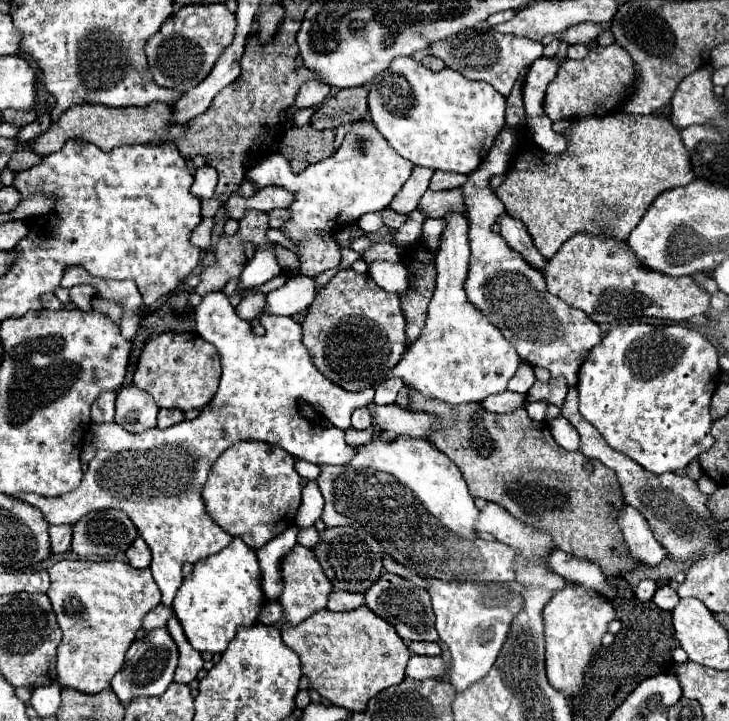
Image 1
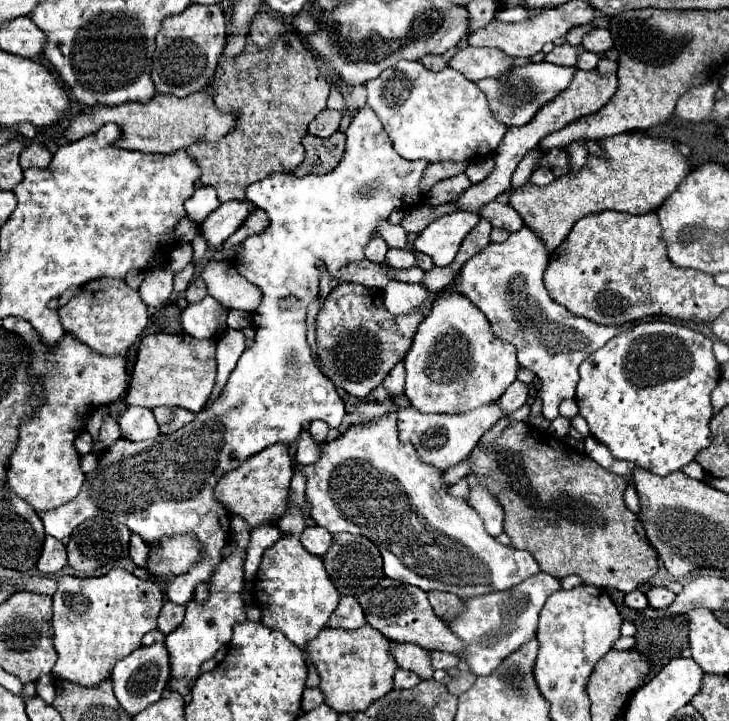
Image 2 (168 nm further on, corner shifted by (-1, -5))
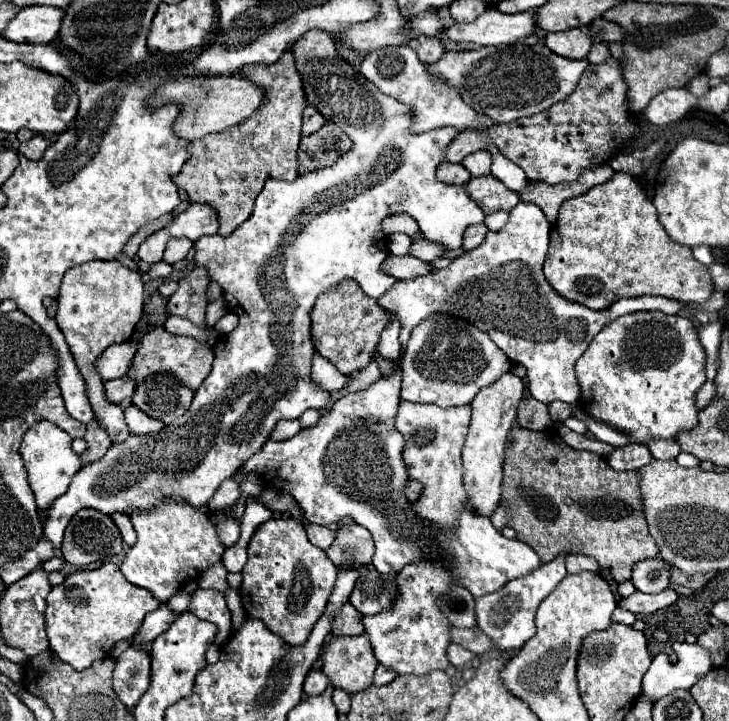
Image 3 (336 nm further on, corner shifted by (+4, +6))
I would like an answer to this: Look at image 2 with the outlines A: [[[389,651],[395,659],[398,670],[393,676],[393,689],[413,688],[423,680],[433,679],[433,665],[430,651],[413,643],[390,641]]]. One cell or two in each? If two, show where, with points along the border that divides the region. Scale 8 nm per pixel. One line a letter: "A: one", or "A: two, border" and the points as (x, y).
A: two, border (398, 668), (401, 667), (412, 671), (421, 680)

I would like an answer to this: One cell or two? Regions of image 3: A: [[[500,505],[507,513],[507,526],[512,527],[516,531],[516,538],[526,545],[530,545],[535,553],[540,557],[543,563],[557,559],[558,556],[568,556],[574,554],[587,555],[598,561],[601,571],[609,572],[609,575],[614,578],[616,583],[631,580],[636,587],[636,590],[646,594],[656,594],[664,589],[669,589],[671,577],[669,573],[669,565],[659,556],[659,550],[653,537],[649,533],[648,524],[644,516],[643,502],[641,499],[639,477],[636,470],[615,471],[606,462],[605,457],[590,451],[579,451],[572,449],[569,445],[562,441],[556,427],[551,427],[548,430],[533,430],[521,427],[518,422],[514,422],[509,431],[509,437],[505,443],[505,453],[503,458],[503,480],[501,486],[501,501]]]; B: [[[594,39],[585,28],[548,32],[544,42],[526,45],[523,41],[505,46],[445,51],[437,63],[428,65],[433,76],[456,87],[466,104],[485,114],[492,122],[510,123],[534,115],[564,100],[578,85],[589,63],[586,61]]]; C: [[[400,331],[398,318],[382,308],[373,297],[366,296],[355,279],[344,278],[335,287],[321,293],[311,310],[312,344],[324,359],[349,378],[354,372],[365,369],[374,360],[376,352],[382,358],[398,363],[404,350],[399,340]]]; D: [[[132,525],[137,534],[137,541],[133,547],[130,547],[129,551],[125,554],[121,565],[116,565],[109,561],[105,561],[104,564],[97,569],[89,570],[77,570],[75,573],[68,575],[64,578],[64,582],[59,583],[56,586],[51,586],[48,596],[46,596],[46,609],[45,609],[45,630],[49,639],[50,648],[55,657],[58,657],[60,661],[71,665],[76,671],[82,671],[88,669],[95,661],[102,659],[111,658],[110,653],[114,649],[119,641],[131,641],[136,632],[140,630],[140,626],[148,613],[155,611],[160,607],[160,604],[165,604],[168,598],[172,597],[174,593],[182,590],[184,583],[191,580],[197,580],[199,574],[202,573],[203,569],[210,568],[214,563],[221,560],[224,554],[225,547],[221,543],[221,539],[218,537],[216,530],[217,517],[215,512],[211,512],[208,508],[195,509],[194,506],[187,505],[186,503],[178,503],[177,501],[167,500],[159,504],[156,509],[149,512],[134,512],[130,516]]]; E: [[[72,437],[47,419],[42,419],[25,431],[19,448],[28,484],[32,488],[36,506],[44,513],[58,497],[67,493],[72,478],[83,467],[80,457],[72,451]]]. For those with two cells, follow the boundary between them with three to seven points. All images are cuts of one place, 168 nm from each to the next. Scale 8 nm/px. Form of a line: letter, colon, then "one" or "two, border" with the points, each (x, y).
A: two, border (659, 556), (640, 560), (631, 570), (631, 579)
B: two, border (544, 41), (551, 50), (561, 56), (577, 59), (585, 58)
C: two, border (390, 313), (388, 315), (389, 321), (379, 336), (377, 351)
D: two, border (119, 566), (121, 573), (131, 583), (147, 589), (161, 603)
E: one

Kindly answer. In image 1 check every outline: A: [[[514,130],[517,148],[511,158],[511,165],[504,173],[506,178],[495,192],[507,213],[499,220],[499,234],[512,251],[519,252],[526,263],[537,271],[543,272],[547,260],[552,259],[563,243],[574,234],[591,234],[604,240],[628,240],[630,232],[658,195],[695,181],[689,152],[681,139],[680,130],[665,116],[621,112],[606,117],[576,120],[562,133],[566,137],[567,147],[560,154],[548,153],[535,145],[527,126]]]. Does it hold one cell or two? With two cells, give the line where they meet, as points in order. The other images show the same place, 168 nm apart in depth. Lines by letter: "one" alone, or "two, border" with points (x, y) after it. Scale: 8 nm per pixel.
A: two, border (507, 214), (517, 218), (523, 224), (533, 245), (546, 260)

